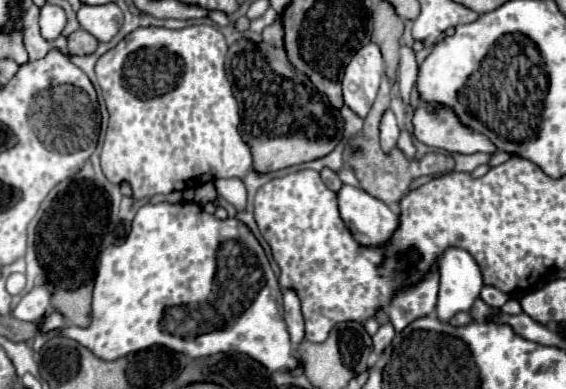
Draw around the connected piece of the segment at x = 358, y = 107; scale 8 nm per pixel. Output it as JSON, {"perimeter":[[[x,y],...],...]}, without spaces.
{"perimeter":[[[372,42],[368,46],[362,46],[346,66],[342,78],[344,104],[360,118],[364,118],[364,114],[368,114],[368,110],[372,108],[382,74],[384,60],[380,48]]]}

